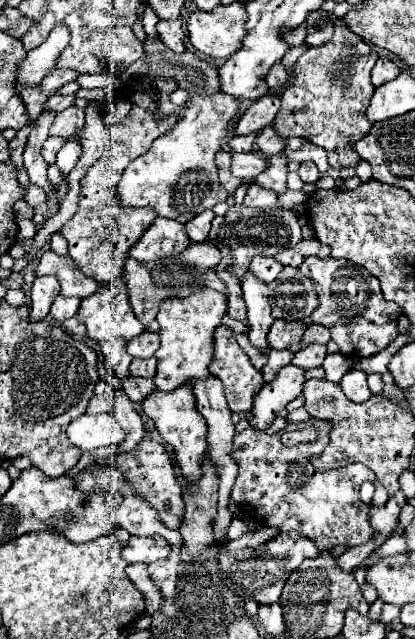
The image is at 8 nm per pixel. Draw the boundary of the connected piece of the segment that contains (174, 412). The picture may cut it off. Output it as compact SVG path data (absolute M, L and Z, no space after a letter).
M186 384L174 392L152 392L144 402L142 402L142 410L146 416L150 416L160 432L160 436L174 448L176 454L176 462L180 466L182 476L188 482L198 482L202 476L202 460L206 454L206 420L202 418L202 414L196 410L196 398L192 392L192 386Z

